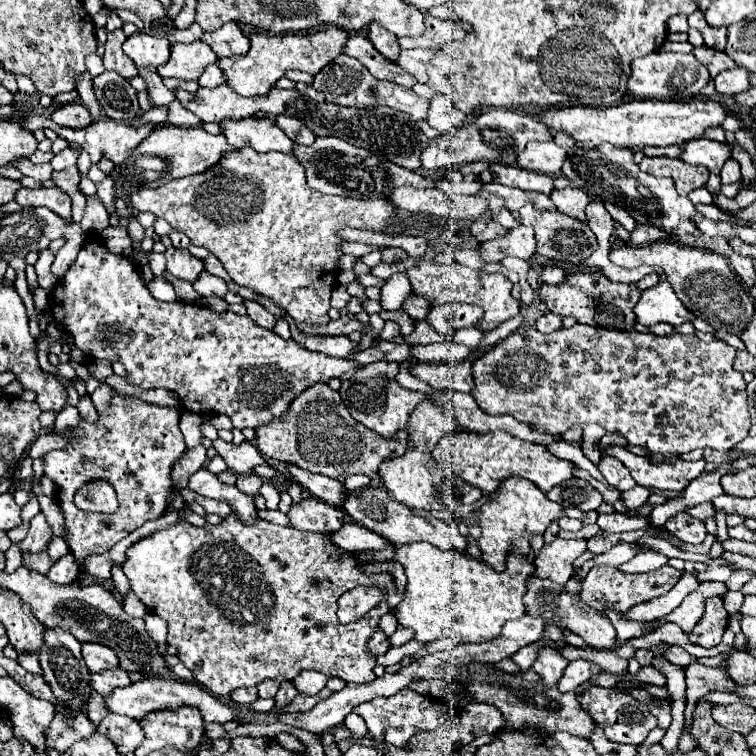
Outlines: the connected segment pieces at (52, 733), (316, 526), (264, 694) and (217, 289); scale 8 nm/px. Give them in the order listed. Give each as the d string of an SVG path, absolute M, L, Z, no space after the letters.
M56 712L50 728L46 728L46 748L48 750L66 750L72 742L84 738L86 734L92 734L96 730L96 724L92 724L86 714L80 714L74 718L74 724L66 724L62 720L62 712Z
M304 498L298 504L292 504L288 510L290 526L302 532L336 532L342 526L344 512L316 498Z
M266 680L266 682L260 682L258 684L258 696L260 698L272 698L276 692L278 692L280 684L276 680Z
M202 272L202 276L198 276L198 280L194 280L194 290L200 294L200 296L224 296L228 292L228 284L218 278L218 276L212 276L208 272Z

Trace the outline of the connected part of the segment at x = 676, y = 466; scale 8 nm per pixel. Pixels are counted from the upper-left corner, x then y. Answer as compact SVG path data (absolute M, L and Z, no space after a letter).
M608 446L608 448L600 448L600 450L602 450L602 454L610 454L610 456L618 458L630 470L636 484L656 488L656 490L682 492L682 488L686 488L686 484L690 484L690 480L694 480L694 476L702 474L704 464L706 464L704 460L684 462L682 458L654 464L654 462L650 462L650 458L636 456L630 450L620 448L620 446Z

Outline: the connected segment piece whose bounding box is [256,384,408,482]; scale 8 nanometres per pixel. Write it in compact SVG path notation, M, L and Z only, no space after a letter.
M314 384L314 388L306 388L302 396L294 398L290 412L286 412L282 420L272 420L270 424L256 428L256 442L258 450L266 458L294 464L298 468L344 482L344 478L352 474L374 476L382 460L388 456L402 456L406 452L408 438L406 432L400 432L396 440L386 440L384 436L368 430L350 416L336 390L332 390L328 384Z

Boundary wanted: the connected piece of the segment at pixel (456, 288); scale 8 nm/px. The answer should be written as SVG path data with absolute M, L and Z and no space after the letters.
M432 248L426 250L426 254L420 260L420 266L414 266L406 270L406 276L410 278L412 292L418 296L426 296L430 304L446 304L446 302L468 302L468 304L478 304L484 308L484 318L480 322L482 330L492 330L500 322L512 318L520 310L520 302L512 298L512 282L504 278L502 274L486 274L482 270L472 270L460 264L434 264L432 262L434 252Z

